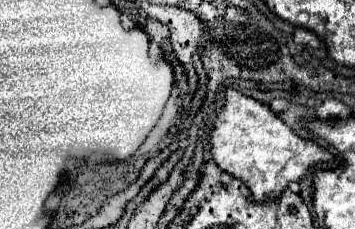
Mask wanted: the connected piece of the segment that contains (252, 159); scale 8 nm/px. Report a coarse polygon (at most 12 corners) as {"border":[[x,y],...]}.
{"border":[[235,89],[209,133],[221,171],[279,199],[333,155]]}

